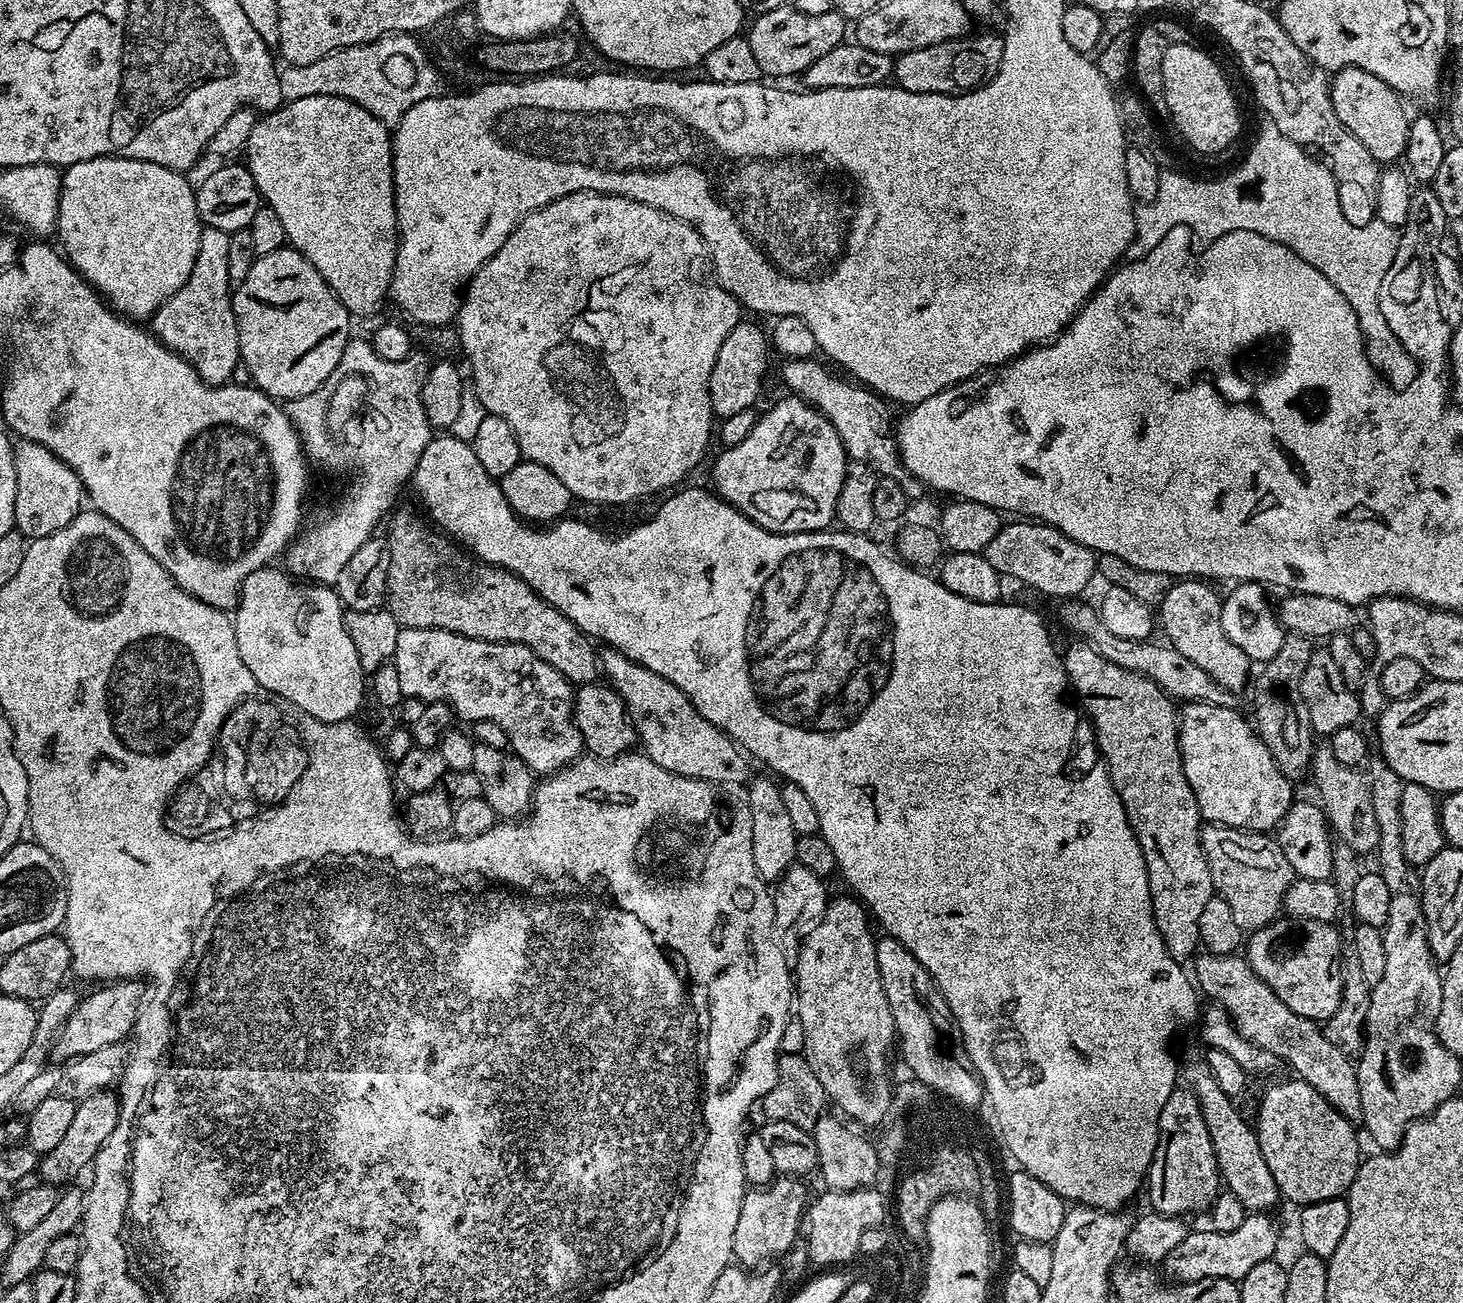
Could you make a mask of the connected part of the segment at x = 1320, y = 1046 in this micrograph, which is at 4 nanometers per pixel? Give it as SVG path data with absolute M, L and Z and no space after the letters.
M1209 952L1201 953L1193 963L1192 969L1195 983L1199 991L1212 998L1217 1005L1227 1011L1236 1030L1242 1037L1248 1039L1258 1047L1262 1047L1276 1056L1281 1065L1289 1064L1293 1068L1295 1075L1301 1080L1305 1080L1330 1106L1334 1106L1341 1114L1348 1119L1353 1126L1359 1125L1362 1121L1362 1098L1358 1098L1358 1078L1356 1077L1356 1066L1353 1057L1342 1049L1324 1033L1323 1027L1317 1021L1310 1018L1302 1018L1302 1014L1294 1014L1278 994L1272 990L1257 975L1253 968L1249 966L1247 959L1238 954L1231 956L1214 955Z

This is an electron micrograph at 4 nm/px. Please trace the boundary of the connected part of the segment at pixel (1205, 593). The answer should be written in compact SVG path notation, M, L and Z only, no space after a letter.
M1200 578L1177 579L1158 607L1158 624L1164 627L1167 643L1178 650L1178 654L1190 658L1190 662L1195 662L1199 669L1214 678L1218 686L1240 694L1244 687L1249 687L1254 664L1226 638L1226 630L1222 630L1222 596L1211 586Z

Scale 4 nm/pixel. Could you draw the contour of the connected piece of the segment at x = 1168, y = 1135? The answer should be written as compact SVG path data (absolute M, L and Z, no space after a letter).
M1177 1086L1166 1098L1166 1106L1162 1106L1162 1114L1158 1114L1158 1142L1154 1150L1152 1165L1148 1167L1146 1192L1151 1211L1160 1212L1163 1216L1183 1217L1184 1212L1207 1213L1214 1198L1222 1191L1220 1170L1216 1166L1214 1142L1210 1142L1210 1130L1206 1130L1206 1118L1202 1118L1202 1110L1198 1098L1189 1088Z

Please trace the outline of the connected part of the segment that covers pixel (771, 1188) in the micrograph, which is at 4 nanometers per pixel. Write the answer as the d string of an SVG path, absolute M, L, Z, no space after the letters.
M777 1175L772 1183L745 1191L738 1222L732 1235L732 1254L735 1263L745 1270L756 1270L767 1265L775 1256L787 1257L802 1230L802 1215L806 1210L807 1196L799 1179Z

